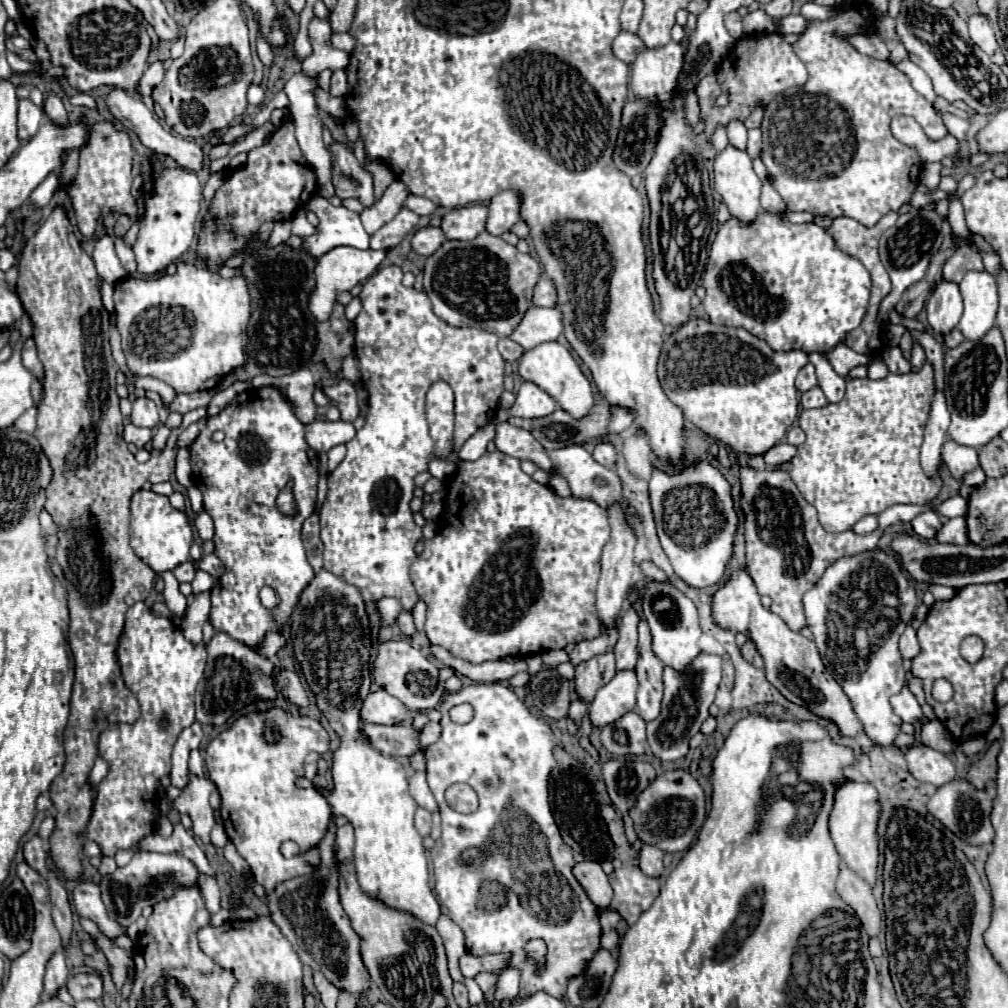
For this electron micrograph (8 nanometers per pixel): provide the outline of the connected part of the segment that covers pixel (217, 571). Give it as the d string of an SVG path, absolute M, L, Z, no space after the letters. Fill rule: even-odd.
M204 555L204 557L196 563L196 567L198 567L200 571L210 573L214 579L218 579L218 575L222 575L222 571L224 571L222 561L220 561L216 555Z

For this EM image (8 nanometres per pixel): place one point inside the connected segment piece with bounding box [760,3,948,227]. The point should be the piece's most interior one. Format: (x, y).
(828, 148)

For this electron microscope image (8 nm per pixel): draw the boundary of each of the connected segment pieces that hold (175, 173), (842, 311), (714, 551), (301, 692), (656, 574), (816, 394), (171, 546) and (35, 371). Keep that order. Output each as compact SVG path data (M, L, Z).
M174 167L164 169L154 183L154 193L146 199L146 213L140 221L140 231L134 243L134 255L138 259L138 273L152 275L164 271L170 263L182 257L196 237L196 223L200 213L202 183L194 171Z
M760 213L758 219L746 227L736 219L730 219L720 227L710 249L702 287L706 289L702 305L714 325L742 327L770 343L774 351L830 351L844 341L846 333L860 325L870 301L870 275L866 267L854 257L838 251L826 229L816 223L794 225L772 213Z
M704 461L682 467L674 475L654 471L650 479L650 501L662 549L676 575L698 589L716 585L732 557L732 543L738 525L730 483L724 475Z
M278 671L276 675L276 683L278 683L278 689L282 691L282 695L298 705L298 707L308 707L308 695L306 695L306 689L300 681L300 677L292 671Z
M642 561L638 567L640 567L640 571L642 571L646 577L652 577L654 581L660 581L660 583L666 583L666 581L668 581L666 573L660 571L652 561Z
M812 387L810 391L802 393L800 403L802 403L804 409L816 409L816 407L824 407L828 401L826 401L826 397L824 397L820 387Z
M136 491L132 497L132 519L130 519L130 545L136 555L150 565L156 573L172 571L178 563L190 559L190 547L194 543L194 531L188 521L188 513L170 505L166 495L154 491Z
M29 338L24 343L24 349L22 349L22 365L38 379L42 381L44 379L44 369L42 369L42 363L38 359L35 343L32 338Z

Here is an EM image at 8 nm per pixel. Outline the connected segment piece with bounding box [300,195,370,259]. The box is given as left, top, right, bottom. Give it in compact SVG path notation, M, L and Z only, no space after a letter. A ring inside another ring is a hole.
M316 195L308 201L308 209L318 209L318 231L310 237L302 239L300 249L306 251L310 257L320 259L324 253L328 253L334 247L350 245L356 249L368 249L370 235L362 231L362 223L358 219L358 213L346 209L346 207L334 207L324 197Z

